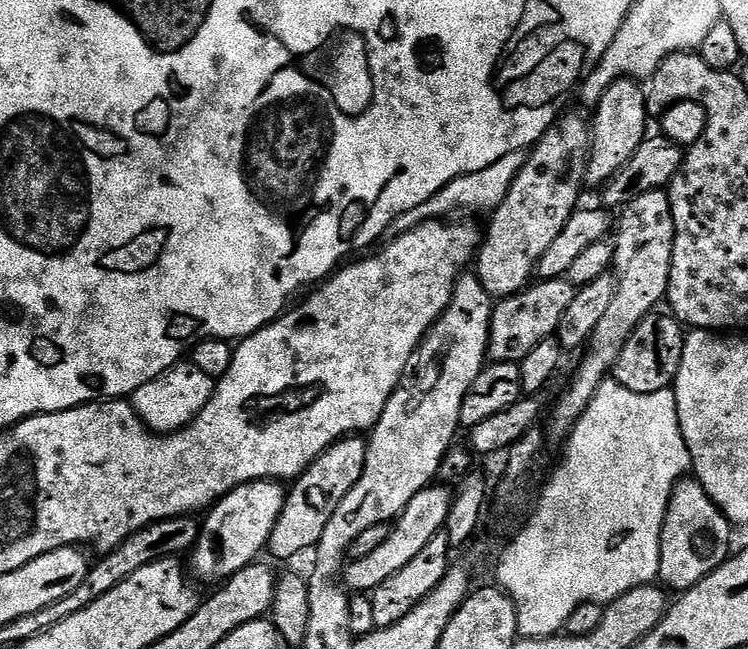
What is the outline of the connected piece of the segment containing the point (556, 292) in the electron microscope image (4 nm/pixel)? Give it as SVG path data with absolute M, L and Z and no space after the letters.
M567 278L540 280L513 296L505 296L492 309L488 355L496 362L519 362L530 354L543 340L551 340L560 331L560 323L566 317L577 294L577 285Z

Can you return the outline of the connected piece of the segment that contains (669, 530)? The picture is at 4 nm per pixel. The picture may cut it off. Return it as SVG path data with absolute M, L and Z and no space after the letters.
M695 478L681 479L672 492L662 526L660 543L659 583L665 589L693 588L718 566L722 566L730 555L728 549L730 521L720 508L709 498L708 492Z

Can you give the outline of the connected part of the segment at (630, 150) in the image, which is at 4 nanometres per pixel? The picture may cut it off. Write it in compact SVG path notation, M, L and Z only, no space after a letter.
M625 78L609 86L606 94L602 94L599 104L595 105L594 112L596 112L596 124L594 120L592 157L588 163L587 183L603 186L620 173L622 166L630 162L638 146L642 146L642 142L646 139L646 133L649 131L648 119L650 119L648 97L645 89L637 81Z

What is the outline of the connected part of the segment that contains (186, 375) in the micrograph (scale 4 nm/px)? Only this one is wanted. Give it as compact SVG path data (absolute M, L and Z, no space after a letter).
M181 362L175 368L171 368L168 372L163 372L158 378L154 378L150 382L146 382L146 386L138 386L138 390L132 393L130 403L132 409L139 414L142 422L151 432L161 436L168 436L171 432L180 432L183 428L188 427L200 411L212 401L212 395L216 393L217 381L210 378L210 374L202 374L202 370L198 370L195 364L191 362Z

